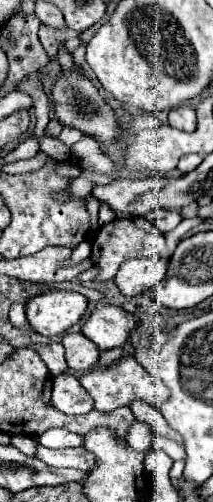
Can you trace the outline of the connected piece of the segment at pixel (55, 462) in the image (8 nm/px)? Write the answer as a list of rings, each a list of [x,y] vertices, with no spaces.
[[[37,445],[35,457],[51,467],[75,467],[81,471],[89,471],[95,465],[93,455],[89,455],[89,451],[85,451],[83,447],[53,451],[53,449],[47,449],[43,445]]]

